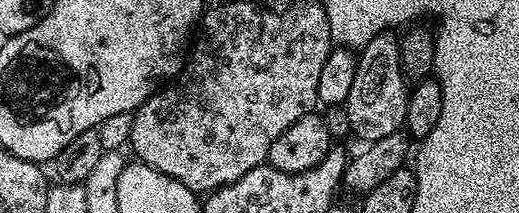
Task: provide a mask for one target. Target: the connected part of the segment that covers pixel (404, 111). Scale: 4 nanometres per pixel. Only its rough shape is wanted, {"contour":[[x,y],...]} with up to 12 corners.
{"contour":[[395,33],[359,51],[346,103],[361,143],[397,133],[410,82]]}

